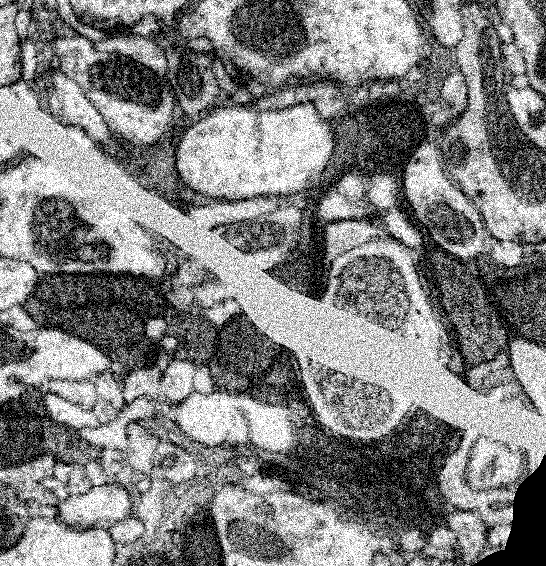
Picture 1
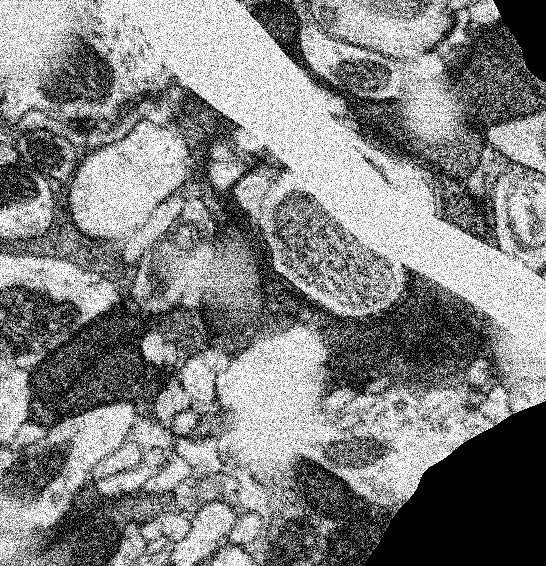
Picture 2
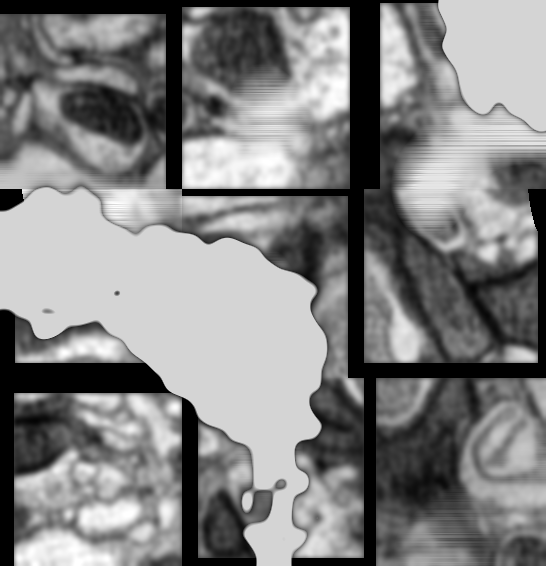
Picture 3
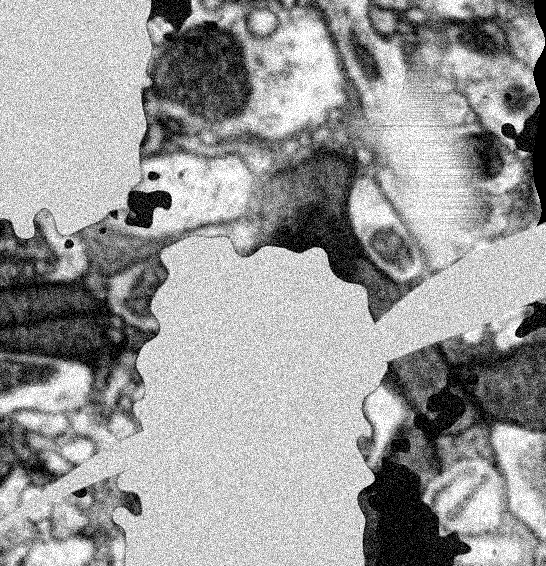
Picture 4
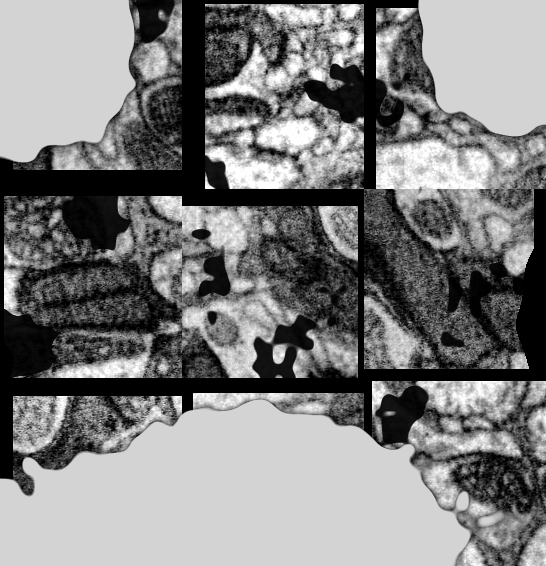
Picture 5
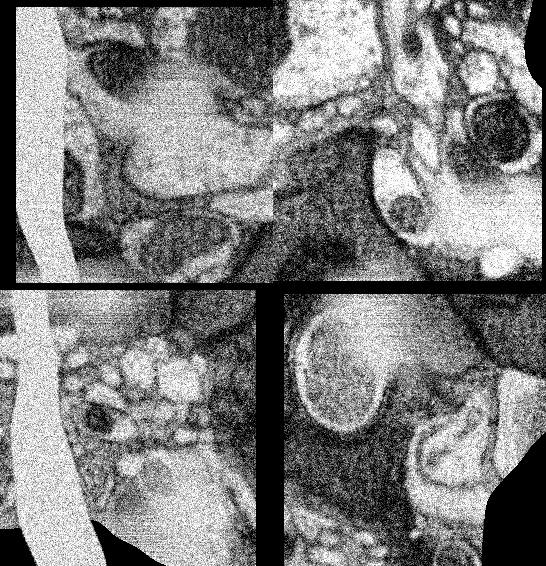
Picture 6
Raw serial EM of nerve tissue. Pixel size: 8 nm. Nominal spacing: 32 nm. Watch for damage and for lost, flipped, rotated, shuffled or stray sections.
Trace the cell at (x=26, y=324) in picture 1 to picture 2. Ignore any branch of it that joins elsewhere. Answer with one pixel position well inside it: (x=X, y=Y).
(x=28, y=434)

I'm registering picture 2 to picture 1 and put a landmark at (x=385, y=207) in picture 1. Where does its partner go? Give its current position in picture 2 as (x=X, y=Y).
(x=262, y=149)

